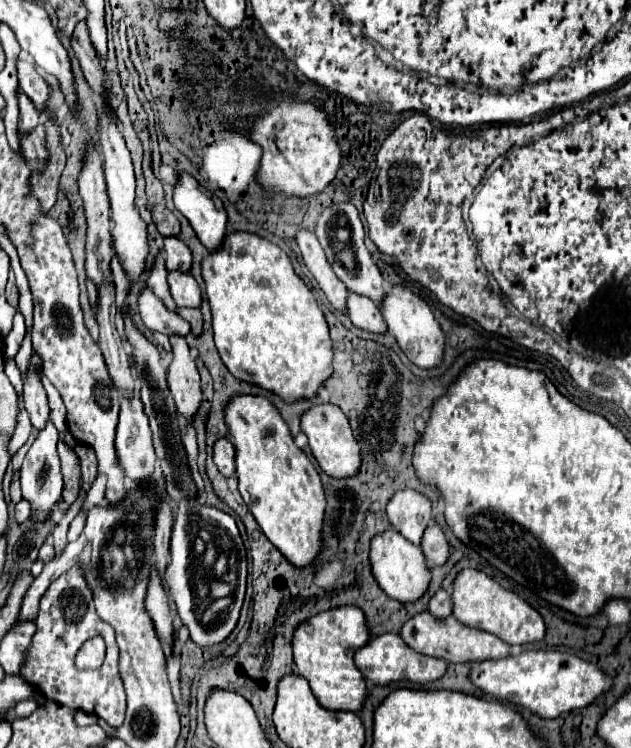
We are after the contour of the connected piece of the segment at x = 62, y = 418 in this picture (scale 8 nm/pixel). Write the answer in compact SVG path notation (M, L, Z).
M41 373L41 382L48 397L50 407L49 418L60 433L68 430L66 423L66 408L58 390L51 382Z

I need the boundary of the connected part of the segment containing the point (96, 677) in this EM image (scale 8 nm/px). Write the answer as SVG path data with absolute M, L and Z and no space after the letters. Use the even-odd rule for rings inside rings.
M71 568L51 584L41 600L35 624L37 632L33 636L27 662L21 668L21 676L31 682L35 690L43 692L45 698L73 710L95 714L109 726L119 728L125 716L125 688L117 674L119 648L115 644L115 630L97 616L93 596L85 584L81 568ZM93 636L103 636L107 644L105 662L97 670L79 670L75 666L75 654Z

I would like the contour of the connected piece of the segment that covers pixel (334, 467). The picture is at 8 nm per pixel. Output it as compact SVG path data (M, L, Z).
M333 404L313 406L311 410L307 410L303 414L301 428L309 438L309 446L311 446L311 452L315 456L315 460L319 462L321 470L327 476L331 476L331 478L351 478L359 472L359 466L361 466L359 444L351 434L347 416L343 416L343 412L339 412L339 408L335 408Z

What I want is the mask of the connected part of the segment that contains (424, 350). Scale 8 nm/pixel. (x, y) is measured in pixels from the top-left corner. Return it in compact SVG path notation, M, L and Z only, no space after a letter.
M393 286L391 294L387 294L383 300L383 318L389 326L389 332L395 336L397 344L401 346L411 364L425 370L437 368L441 364L445 350L445 334L435 320L431 308L417 294L413 294L405 286Z

